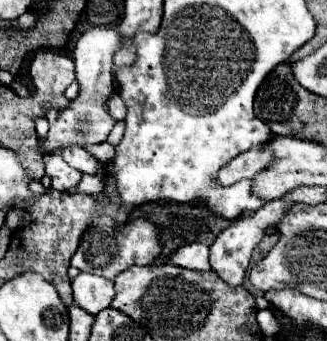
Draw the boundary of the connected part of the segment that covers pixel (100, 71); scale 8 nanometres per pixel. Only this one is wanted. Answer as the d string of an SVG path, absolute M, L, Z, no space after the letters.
M91 25L77 41L75 49L73 49L73 61L75 61L75 69L77 69L77 81L79 81L79 95L77 99L71 103L71 107L63 109L59 113L59 119L55 125L51 125L49 135L47 135L47 143L39 143L43 153L51 153L69 145L89 145L89 143L103 143L109 135L109 131L115 125L115 119L111 119L111 115L107 113L107 97L113 93L113 75L111 75L111 67L113 67L113 59L115 53L123 47L123 37L119 33L117 27L109 27L109 25Z

